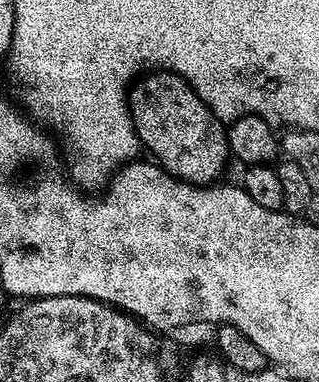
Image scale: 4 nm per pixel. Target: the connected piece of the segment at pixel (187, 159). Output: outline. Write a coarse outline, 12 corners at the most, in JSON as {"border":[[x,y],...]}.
{"border":[[177,73],[133,84],[128,107],[155,164],[219,182],[228,131]]}

